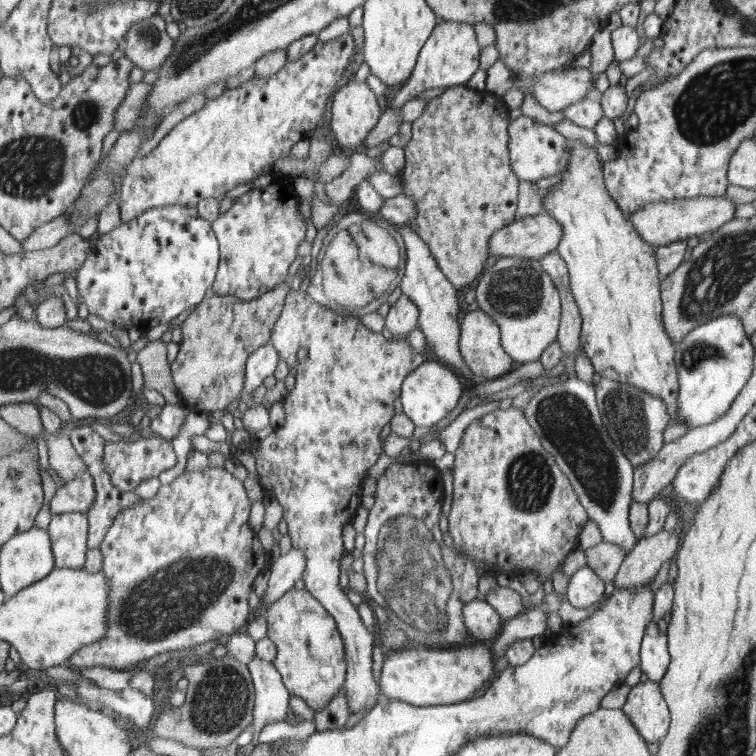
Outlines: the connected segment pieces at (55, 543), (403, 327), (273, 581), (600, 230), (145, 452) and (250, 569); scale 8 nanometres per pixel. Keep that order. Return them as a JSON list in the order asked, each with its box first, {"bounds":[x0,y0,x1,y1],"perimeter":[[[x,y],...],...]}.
[{"bounds":[48,512,89,569],"perimeter":[[[81,512],[54,514],[48,530],[52,537],[53,556],[58,568],[82,569],[86,562],[86,536],[89,517]]]},{"bounds":[384,296,419,338],"perimeter":[[[400,296],[384,317],[386,333],[391,337],[406,338],[419,324],[418,312],[418,308],[406,296]]]},{"bounds":[260,546,306,608],"perimeter":[[[292,546],[286,554],[278,555],[270,569],[268,587],[264,591],[260,603],[266,608],[276,602],[284,593],[294,587],[296,580],[302,578],[306,566],[306,555],[298,547]]]},{"bounds":[543,140,680,422],"perimeter":[[[570,140],[571,164],[562,174],[562,181],[551,186],[544,194],[543,209],[552,214],[563,226],[563,238],[556,250],[569,269],[569,285],[581,312],[581,350],[588,355],[595,372],[603,379],[636,386],[648,392],[652,398],[660,398],[675,422],[678,418],[678,392],[680,380],[676,365],[676,342],[664,332],[663,307],[660,304],[660,280],[658,258],[654,246],[638,235],[625,213],[606,192],[603,166],[600,166],[596,150],[588,144]]]},{"bounds":[104,437,177,493],"perimeter":[[[162,437],[141,439],[131,444],[124,441],[105,444],[104,465],[106,465],[106,471],[110,473],[112,483],[115,483],[120,490],[133,493],[142,480],[158,477],[161,472],[168,471],[177,462],[176,453],[170,441]]]},{"bounds":[69,466,272,671],"perimeter":[[[207,466],[183,471],[174,481],[160,485],[154,497],[137,499],[121,510],[99,546],[103,556],[102,571],[110,582],[108,630],[104,639],[78,650],[69,658],[70,663],[79,668],[100,666],[114,671],[129,670],[158,654],[222,640],[245,627],[252,580],[266,570],[272,556],[258,540],[254,540],[248,550],[246,522],[250,508],[242,481],[224,466]]]}]

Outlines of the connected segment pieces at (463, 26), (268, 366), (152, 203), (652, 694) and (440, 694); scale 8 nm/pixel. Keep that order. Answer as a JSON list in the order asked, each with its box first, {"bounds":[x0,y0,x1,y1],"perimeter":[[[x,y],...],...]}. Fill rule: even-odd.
[{"bounds":[392,21,480,108],"perimeter":[[[444,21],[433,28],[426,44],[418,52],[414,70],[406,83],[396,93],[392,108],[401,108],[405,102],[412,100],[424,90],[440,87],[457,87],[466,85],[472,74],[478,70],[480,46],[474,36],[474,28],[468,23]]]},{"bounds":[238,342,280,401],"perimeter":[[[268,342],[246,359],[246,384],[242,387],[242,394],[238,395],[238,401],[248,400],[252,392],[264,382],[264,378],[274,374],[280,358],[277,349]]]},{"bounds":[118,31,356,223],"perimeter":[[[351,31],[330,41],[318,40],[310,51],[298,60],[287,60],[276,74],[270,77],[258,77],[255,74],[251,80],[237,88],[227,88],[217,98],[206,99],[200,110],[176,124],[147,156],[139,156],[129,162],[118,197],[122,223],[137,219],[137,216],[152,208],[174,204],[194,208],[200,200],[221,200],[228,195],[236,194],[250,180],[264,174],[264,167],[290,155],[292,146],[302,139],[309,138],[311,131],[322,122],[326,102],[340,87],[338,80],[350,66],[354,48],[356,44]]]},{"bounds":[622,681,671,743],"perimeter":[[[647,681],[632,687],[622,710],[646,741],[653,743],[665,738],[671,717],[658,683]]]},{"bounds":[377,641,494,707],"perimeter":[[[382,641],[379,646],[384,655],[384,665],[377,684],[388,702],[401,701],[416,707],[434,707],[458,704],[472,699],[477,689],[491,678],[494,662],[491,650],[482,646],[455,649],[454,652],[438,652],[408,645],[406,649],[386,650]]]}]

